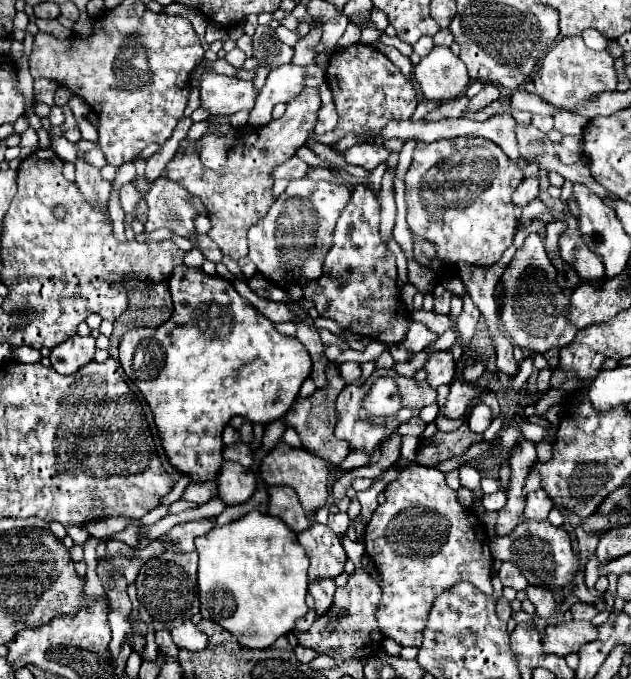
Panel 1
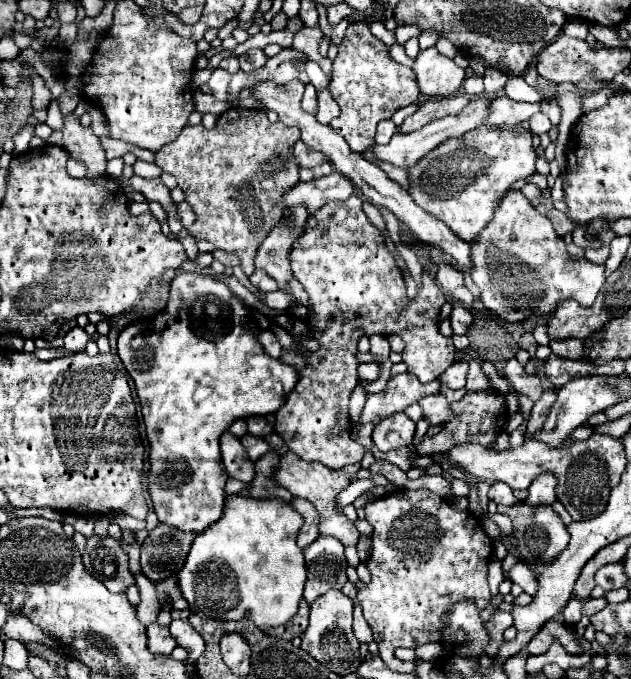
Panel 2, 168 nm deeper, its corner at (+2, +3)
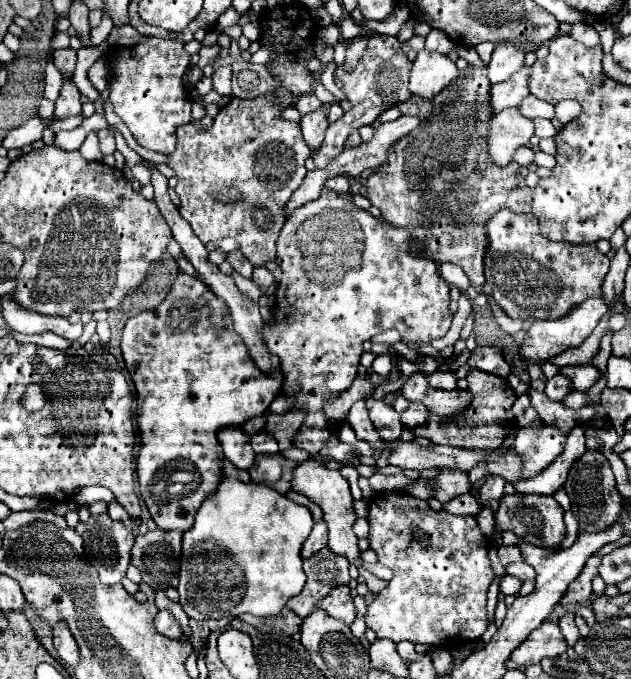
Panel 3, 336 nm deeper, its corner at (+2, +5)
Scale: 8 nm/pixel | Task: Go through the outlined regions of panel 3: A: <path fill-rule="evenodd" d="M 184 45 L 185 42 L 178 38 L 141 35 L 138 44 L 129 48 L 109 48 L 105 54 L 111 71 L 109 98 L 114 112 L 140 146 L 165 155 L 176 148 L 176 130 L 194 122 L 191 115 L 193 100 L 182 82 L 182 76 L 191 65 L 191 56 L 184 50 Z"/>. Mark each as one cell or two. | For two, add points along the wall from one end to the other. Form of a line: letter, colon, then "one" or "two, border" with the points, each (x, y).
A: one

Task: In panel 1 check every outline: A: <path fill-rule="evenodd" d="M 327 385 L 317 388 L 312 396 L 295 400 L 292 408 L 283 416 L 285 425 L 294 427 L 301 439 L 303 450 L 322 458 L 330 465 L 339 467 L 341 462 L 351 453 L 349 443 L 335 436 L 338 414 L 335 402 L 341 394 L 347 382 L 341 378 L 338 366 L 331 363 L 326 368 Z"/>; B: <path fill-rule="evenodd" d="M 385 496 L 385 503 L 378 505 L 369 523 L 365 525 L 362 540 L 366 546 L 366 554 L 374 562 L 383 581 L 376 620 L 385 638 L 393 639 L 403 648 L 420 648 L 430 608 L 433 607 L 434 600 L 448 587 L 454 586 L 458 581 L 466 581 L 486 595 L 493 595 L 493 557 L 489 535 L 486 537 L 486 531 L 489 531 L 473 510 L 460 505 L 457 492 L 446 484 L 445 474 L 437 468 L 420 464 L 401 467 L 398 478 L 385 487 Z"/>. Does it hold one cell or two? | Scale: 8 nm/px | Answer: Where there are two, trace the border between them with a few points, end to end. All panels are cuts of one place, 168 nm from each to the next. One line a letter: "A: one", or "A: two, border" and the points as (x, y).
A: one
B: one

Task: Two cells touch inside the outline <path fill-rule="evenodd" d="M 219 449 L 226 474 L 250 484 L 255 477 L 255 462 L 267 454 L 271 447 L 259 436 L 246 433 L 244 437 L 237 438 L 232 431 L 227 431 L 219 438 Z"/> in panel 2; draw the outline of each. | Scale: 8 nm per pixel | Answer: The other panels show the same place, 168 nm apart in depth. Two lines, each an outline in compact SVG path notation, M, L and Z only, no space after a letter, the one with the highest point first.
M232 431L224 432L219 438L219 449L226 474L245 484L252 483L255 477L255 463L249 460L240 438L234 436Z
M246 433L244 437L240 437L240 441L245 446L245 451L248 454L249 460L252 460L254 463L271 449L264 438L252 436L249 433Z

